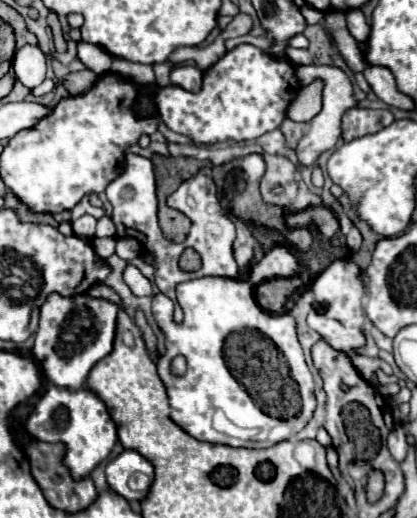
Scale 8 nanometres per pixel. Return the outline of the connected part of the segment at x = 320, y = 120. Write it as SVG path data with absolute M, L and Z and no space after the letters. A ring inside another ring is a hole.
M297 64L295 66L295 76L299 78L301 86L311 84L313 80L323 80L323 110L309 122L309 132L299 140L297 144L297 160L301 166L311 166L315 164L315 160L327 152L335 148L337 138L341 136L341 116L345 114L345 110L355 106L355 98L353 98L353 88L349 78L345 76L343 70L335 68L335 66L317 66L317 64Z

